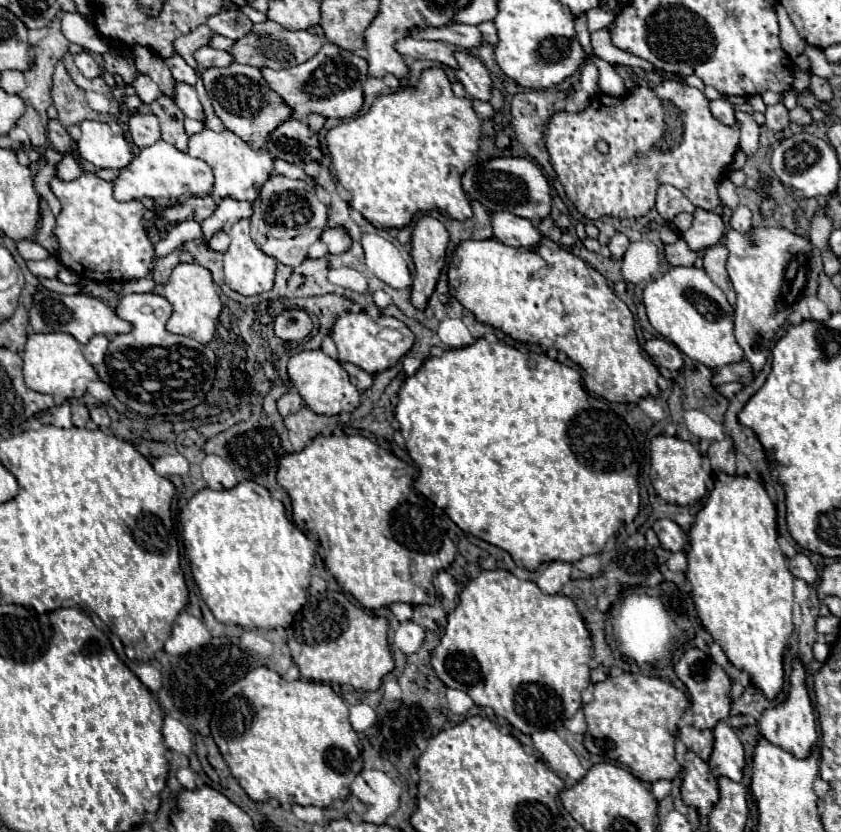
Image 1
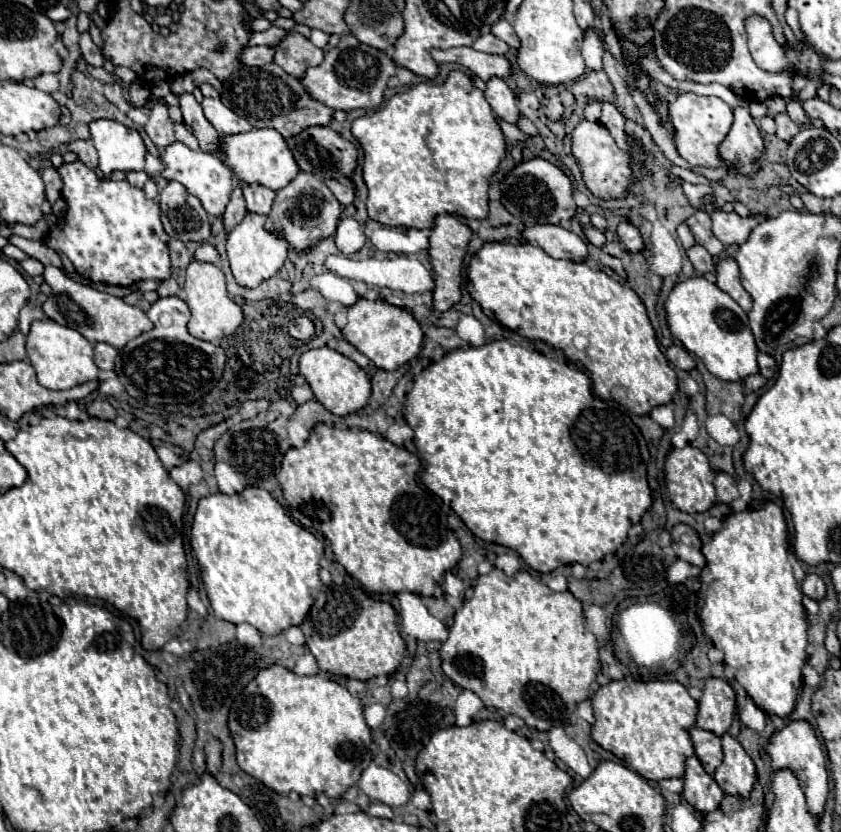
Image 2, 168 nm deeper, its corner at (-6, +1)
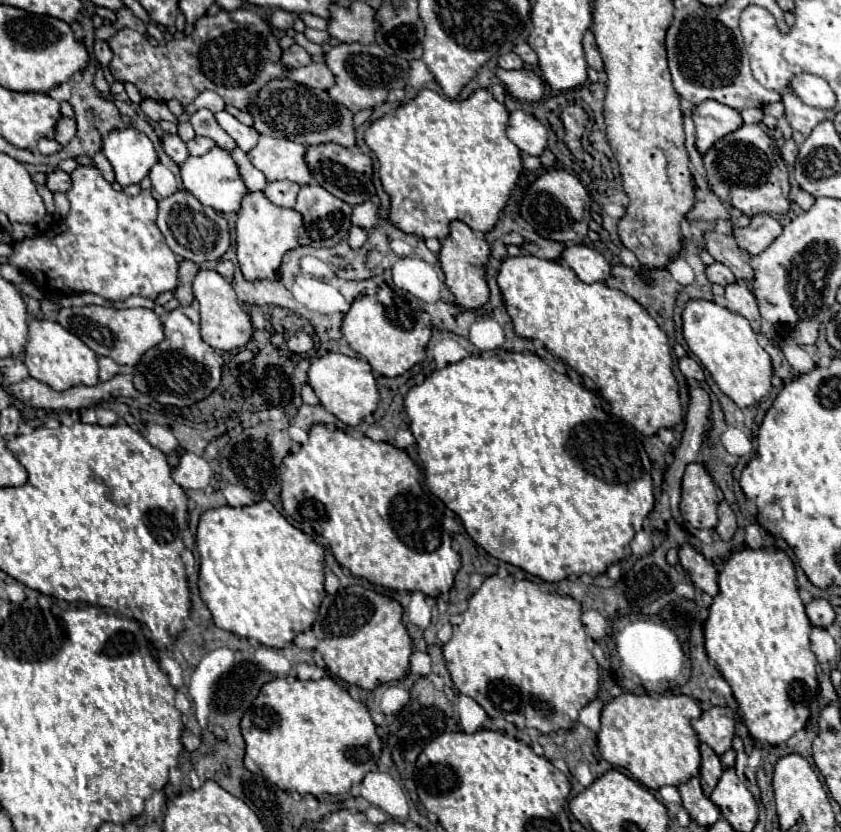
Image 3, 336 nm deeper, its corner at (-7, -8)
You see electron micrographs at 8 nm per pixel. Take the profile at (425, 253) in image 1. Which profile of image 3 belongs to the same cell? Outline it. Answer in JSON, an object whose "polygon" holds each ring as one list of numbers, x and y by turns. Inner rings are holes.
{"polygon":[[452,221,450,225,450,235,448,239,442,241,440,249,440,261,442,269,446,275,446,285,456,297,456,305,460,305,464,311,478,309,484,303,488,303,490,289,486,283,486,265,490,259,490,245,486,239,478,233,474,233,466,223,462,221]]}

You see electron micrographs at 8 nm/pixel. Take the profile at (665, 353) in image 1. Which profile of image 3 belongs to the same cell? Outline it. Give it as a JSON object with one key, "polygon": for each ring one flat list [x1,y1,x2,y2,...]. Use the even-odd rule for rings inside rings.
{"polygon":[[684,357,684,359,680,359,680,371,684,373,684,377,688,377,688,379,696,379,696,381,704,381,704,371,702,371,702,367,698,365,698,361,694,361,692,357]]}

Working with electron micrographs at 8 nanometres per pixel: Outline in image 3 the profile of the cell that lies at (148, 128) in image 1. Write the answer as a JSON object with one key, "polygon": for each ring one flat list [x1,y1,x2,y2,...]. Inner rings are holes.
{"polygon":[[164,135,162,145,164,145,166,153,168,153,168,155,178,163,178,165,182,165,182,163,190,157,186,143,184,143,178,135]]}

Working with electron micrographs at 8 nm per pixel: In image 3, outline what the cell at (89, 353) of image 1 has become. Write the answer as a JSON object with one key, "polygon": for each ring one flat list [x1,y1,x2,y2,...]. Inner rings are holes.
{"polygon":[[100,357,98,367,100,367,100,381,108,381,120,373,120,367,110,357]]}

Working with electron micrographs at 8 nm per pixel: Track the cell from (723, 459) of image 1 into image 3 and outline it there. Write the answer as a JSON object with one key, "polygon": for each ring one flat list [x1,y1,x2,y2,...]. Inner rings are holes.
{"polygon":[[722,501,718,505,718,527,716,527,718,535,722,541,730,541,734,537,734,531,736,531,736,517,730,509,730,505,726,501]]}

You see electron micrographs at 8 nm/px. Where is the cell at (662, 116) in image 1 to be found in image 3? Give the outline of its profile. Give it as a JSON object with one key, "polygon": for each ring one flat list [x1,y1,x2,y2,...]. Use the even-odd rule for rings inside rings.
{"polygon":[[704,101,692,113,696,125,696,147,700,153,706,153,718,139,736,131,744,121,740,111,722,105,718,101]]}

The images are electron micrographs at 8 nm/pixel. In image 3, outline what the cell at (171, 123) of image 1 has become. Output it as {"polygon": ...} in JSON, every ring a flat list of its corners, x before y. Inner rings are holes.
{"polygon":[[194,137,192,141,188,141,186,143,188,145,188,151,190,151,190,155,204,155,204,153,208,153,216,143,210,139,210,137]]}

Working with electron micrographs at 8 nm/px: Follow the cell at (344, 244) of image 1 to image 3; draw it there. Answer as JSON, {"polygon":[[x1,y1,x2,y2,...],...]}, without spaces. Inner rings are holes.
{"polygon":[[352,227,350,233,348,233,348,243,350,243,352,249,360,249,366,239,368,239,368,233,360,227]]}

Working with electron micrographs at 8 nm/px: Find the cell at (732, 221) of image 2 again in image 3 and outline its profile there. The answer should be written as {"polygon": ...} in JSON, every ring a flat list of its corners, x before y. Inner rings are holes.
{"polygon":[[756,215,752,217,746,229,734,229,734,237,742,249,750,255,760,255,768,245,782,233,782,225,772,215]]}

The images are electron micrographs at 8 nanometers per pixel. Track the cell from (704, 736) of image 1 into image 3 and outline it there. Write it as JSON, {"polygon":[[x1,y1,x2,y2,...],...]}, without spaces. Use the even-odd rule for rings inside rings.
{"polygon":[[700,745,700,753,702,753,702,767,700,767,700,783,702,783,702,789,704,789,704,795,708,797,720,775,722,775,722,765,720,765,720,759,718,755,708,747,708,745]]}

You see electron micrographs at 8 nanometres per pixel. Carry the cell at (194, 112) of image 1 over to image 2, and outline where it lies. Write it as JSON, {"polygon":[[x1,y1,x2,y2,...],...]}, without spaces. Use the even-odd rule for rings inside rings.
{"polygon":[[203,98,201,102,205,118,219,134,235,134,235,132,249,132,253,126,237,116,231,108,227,108,219,98]]}

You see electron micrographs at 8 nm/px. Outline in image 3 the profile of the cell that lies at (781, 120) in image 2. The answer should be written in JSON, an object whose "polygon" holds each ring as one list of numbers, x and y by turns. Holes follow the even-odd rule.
{"polygon":[[794,139,786,141,784,147,782,147,782,159,784,159,788,165,794,165,794,163,796,163,796,155,798,155,798,145,794,143]]}

